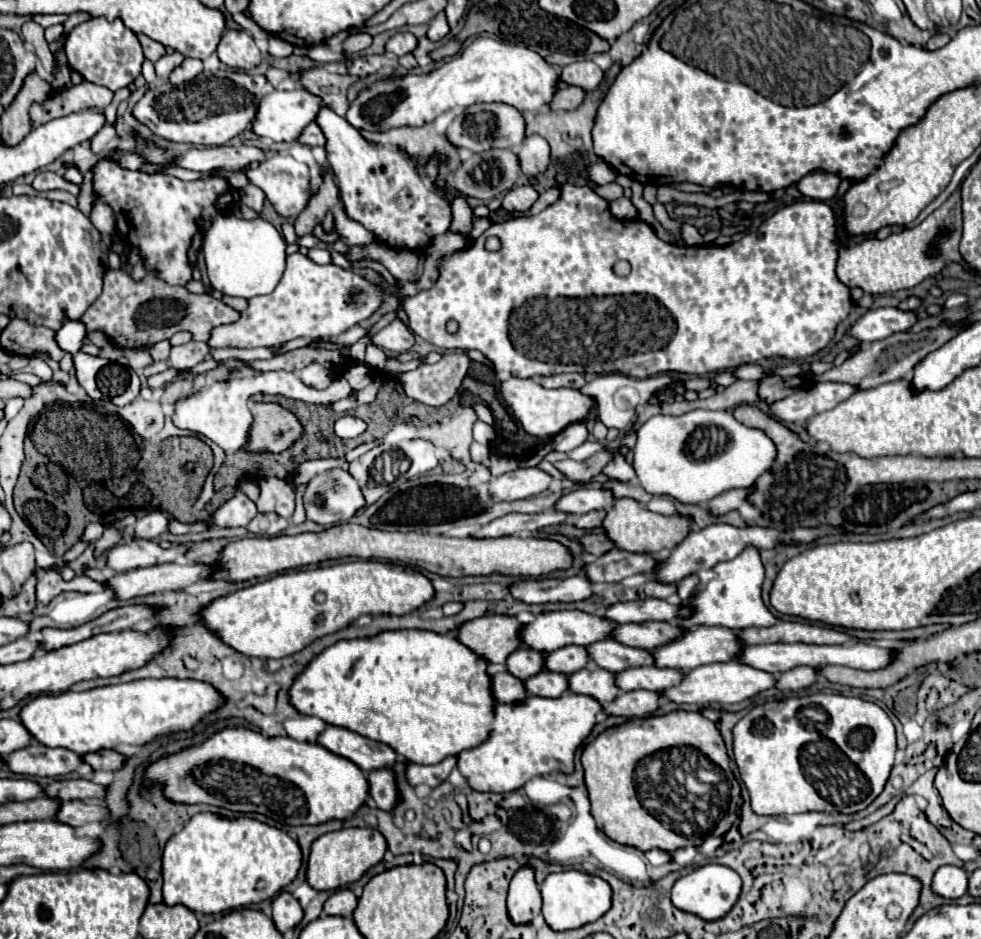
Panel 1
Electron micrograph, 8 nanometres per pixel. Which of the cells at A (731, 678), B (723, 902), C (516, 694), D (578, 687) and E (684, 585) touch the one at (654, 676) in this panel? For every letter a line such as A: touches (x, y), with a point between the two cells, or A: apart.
A: touches (673, 684)
B: apart
C: apart
D: touches (615, 684)
E: apart

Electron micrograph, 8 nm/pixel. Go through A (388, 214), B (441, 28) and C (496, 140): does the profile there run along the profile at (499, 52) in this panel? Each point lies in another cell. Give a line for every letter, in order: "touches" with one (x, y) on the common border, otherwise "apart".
A: touches (351, 124)
B: apart
C: touches (493, 102)

